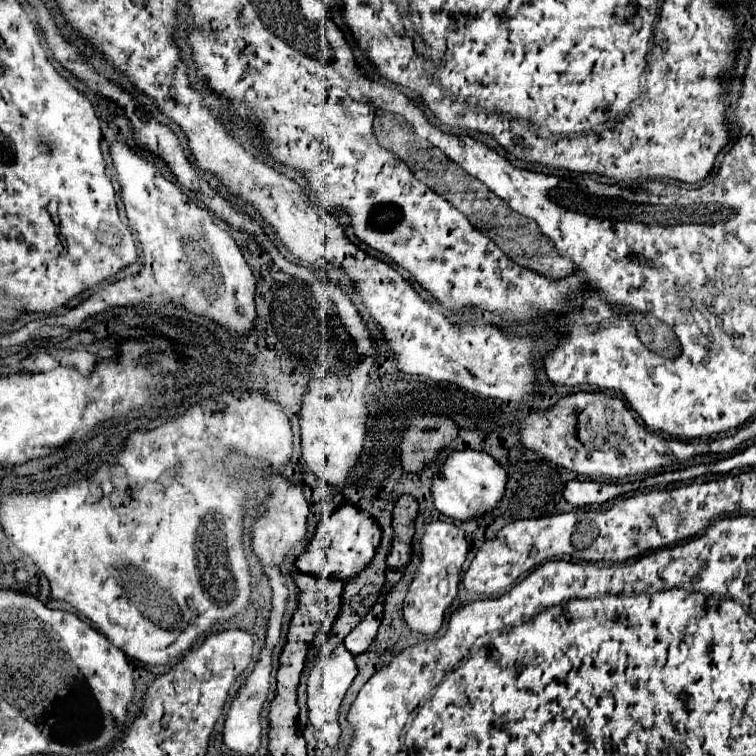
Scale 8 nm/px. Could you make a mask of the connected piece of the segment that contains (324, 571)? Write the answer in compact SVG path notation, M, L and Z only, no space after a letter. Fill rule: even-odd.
M345 503L339 505L329 517L319 521L313 537L309 539L307 549L301 555L297 555L295 567L303 573L317 573L317 577L347 581L367 567L367 563L375 555L379 541L381 541L381 531L377 523L373 523L371 515L367 515L353 503Z

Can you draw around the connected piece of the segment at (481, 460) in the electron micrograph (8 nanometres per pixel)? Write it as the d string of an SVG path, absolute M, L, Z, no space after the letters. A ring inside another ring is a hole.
M453 451L441 465L441 471L437 477L433 477L431 485L431 497L435 509L451 519L457 521L469 521L471 517L481 517L483 513L491 511L505 493L505 481L507 473L499 467L499 463L483 453L483 451Z

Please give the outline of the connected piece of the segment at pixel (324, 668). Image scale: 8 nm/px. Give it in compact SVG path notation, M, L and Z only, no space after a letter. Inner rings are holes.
M327 643L323 645L323 651L317 655L317 659L313 661L313 669L307 677L307 707L309 707L309 721L317 727L317 731L321 731L321 735L325 737L327 745L337 747L339 739L341 739L341 727L337 723L337 711L339 705L351 685L351 681L357 675L357 667L355 667L355 659L353 655L345 649L345 645L337 645L337 647L329 647Z

